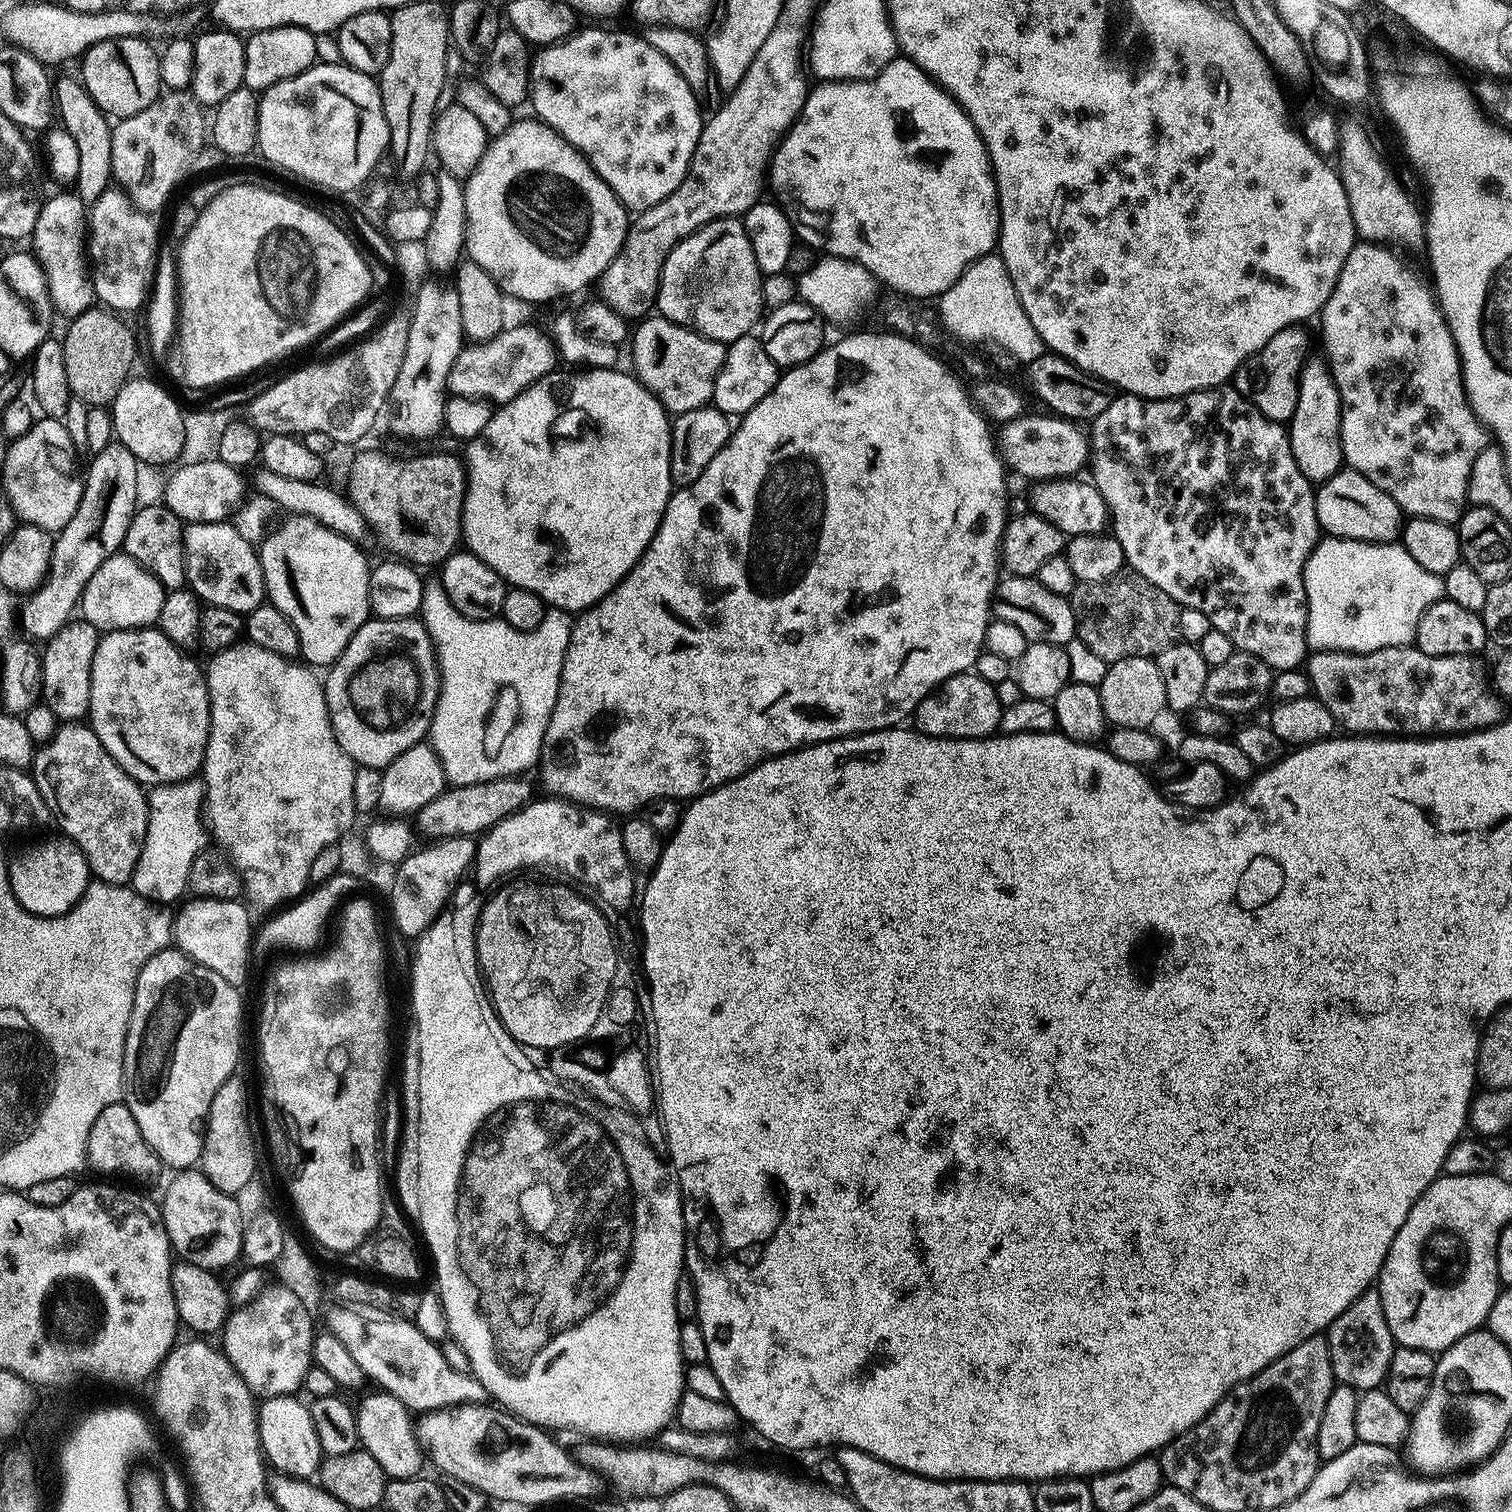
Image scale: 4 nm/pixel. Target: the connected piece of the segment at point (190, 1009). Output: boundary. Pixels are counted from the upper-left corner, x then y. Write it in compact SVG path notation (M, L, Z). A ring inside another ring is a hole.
M175 946L163 948L154 958L142 966L142 974L138 974L138 982L134 990L134 1010L130 1014L130 1026L126 1034L126 1046L124 1047L124 1095L123 1103L127 1104L130 1114L134 1114L134 1122L138 1122L138 1130L142 1130L142 1138L160 1159L161 1165L172 1167L172 1170L188 1170L199 1161L204 1149L204 1129L210 1110L210 1102L214 1102L214 1094L237 1071L236 1063L240 1060L240 1019L244 1016L244 1004L240 1001L241 989L235 984L226 982L222 974L214 974L206 966L202 966L196 960L191 960L187 954Z

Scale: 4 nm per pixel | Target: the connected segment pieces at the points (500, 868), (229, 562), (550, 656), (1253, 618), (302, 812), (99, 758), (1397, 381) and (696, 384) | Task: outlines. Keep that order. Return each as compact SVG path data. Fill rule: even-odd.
M563 798L547 799L533 799L519 812L510 814L479 837L474 861L475 883L480 886L496 886L507 877L504 876L507 872L545 864L548 868L557 868L558 871L573 876L577 885L585 884L592 888L591 895L605 909L613 908L616 912L624 912L631 904L633 907L638 892L637 873L626 858L620 824L612 821L615 819L603 810L573 804Z
M235 523L188 524L184 528L186 584L205 605L213 604L241 614L265 603L264 575L253 541L238 534Z
M438 582L424 585L424 597L418 613L436 647L440 666L440 697L432 715L430 743L444 767L447 783L452 786L490 782L494 778L516 776L535 769L546 738L546 726L558 702L562 666L572 633L573 617L561 608L549 607L538 630L514 630L502 618L471 620L450 602Z
M1221 386L1175 396L1173 400L1145 400L1143 396L1116 394L1109 399L1106 410L1098 414L1090 424L1090 446L1092 449L1093 483L1102 494L1108 507L1111 527L1124 551L1127 567L1137 572L1146 582L1154 582L1174 598L1181 608L1202 610L1226 638L1230 638L1233 649L1249 652L1266 662L1277 673L1297 669L1309 655L1308 646L1308 599L1304 585L1304 567L1310 554L1322 539L1322 529L1316 513L1316 494L1313 481L1307 480L1294 462L1292 441L1284 424L1279 424L1260 413L1235 386Z
M251 642L231 644L226 650L215 653L209 660L212 661L209 662L208 668L206 664L206 679L208 698L212 702L212 728L208 732L208 745L202 769L202 779L206 789L206 824L211 835L213 832L220 839L219 847L228 853L232 863L246 873L247 895L252 895L262 907L275 909L304 896L310 884L308 875L314 857L320 851L326 850L326 846L337 843L348 832L347 828L351 826L352 819L357 819L358 813L354 806L354 774L357 765L353 764L352 759L344 753L342 746L338 746L328 717L321 677L319 675L316 677L311 667L295 659L274 654L274 650L266 650Z
M64 722L47 742L41 743L32 760L30 775L38 786L46 806L50 806L53 821L65 837L79 846L88 863L88 871L103 884L131 885L132 875L138 866L142 846L146 842L148 825L148 797L145 789L110 758L110 754L98 742L91 727L84 722Z
M1357 242L1350 250L1350 254L1346 258L1346 262L1342 266L1342 274L1338 278L1338 282L1334 286L1334 290L1330 294L1330 298L1324 303L1322 309L1322 317L1324 316L1324 350L1326 359L1332 369L1332 377L1336 382L1336 389L1340 395L1340 445L1344 451L1343 463L1349 468L1353 468L1355 472L1360 472L1366 478L1370 478L1370 482L1374 482L1374 486L1378 486L1378 490L1382 490L1386 494L1390 494L1390 498L1394 498L1394 502L1400 507L1401 513L1407 514L1409 517L1421 516L1422 518L1434 518L1438 522L1446 522L1455 525L1460 517L1466 511L1468 504L1468 483L1470 482L1470 470L1474 467L1474 458L1478 458L1478 454L1482 454L1482 450L1490 443L1490 432L1485 425L1481 424L1480 419L1476 416L1476 411L1472 405L1468 403L1468 395L1464 393L1464 374L1460 363L1460 352L1456 348L1456 343L1452 337L1451 330L1448 329L1448 320L1444 317L1444 311L1440 308L1440 301L1434 291L1433 285L1428 284L1403 260L1400 256L1395 256L1391 252L1391 247L1385 246L1380 242Z
M659 314L649 315L636 325L630 336L636 379L659 398L669 413L705 407L712 399L716 376L724 364L725 345Z

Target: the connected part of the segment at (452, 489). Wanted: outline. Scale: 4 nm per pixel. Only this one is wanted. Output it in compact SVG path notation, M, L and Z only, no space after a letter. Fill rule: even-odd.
M360 452L348 468L348 490L346 496L357 508L362 518L396 552L401 552L405 561L413 565L436 564L444 561L457 551L462 540L462 514L464 495L468 489L468 473L463 459L448 452L432 452L429 456L416 456L413 460L390 460L378 452Z

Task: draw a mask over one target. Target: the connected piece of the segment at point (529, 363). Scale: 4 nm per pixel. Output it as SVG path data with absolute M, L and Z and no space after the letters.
M529 323L518 327L505 327L495 339L474 342L460 349L458 358L448 375L447 391L452 396L470 400L491 402L499 406L513 400L522 390L526 390L543 376L549 375L558 363L558 353L553 341L545 337Z

